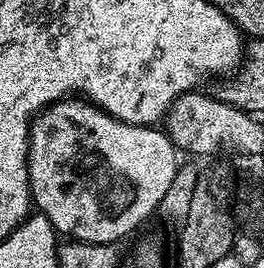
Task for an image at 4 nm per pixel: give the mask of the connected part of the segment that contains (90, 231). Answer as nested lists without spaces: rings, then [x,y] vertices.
[[[82,98],[58,100],[56,104],[47,105],[31,122],[31,138],[27,141],[27,173],[31,183],[31,199],[41,215],[49,218],[49,222],[60,237],[80,240],[81,242],[93,242],[94,244],[118,245],[119,240],[125,239],[130,232],[137,231],[151,215],[154,217],[158,213],[161,198],[165,198],[169,186],[173,186],[173,174],[177,174],[179,169],[181,156],[178,155],[180,156],[180,153],[173,141],[167,137],[166,131],[160,130],[158,127],[121,122],[104,112],[103,109],[98,108],[97,105],[92,104],[90,100]]]

